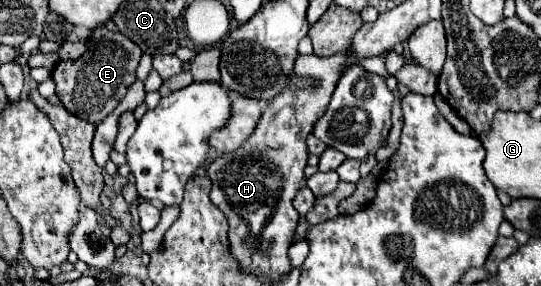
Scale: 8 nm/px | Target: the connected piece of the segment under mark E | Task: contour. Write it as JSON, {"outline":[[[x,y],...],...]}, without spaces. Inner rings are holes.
{"outline":[[[109,27],[95,29],[87,45],[91,49],[73,61],[59,61],[51,73],[55,81],[55,93],[63,107],[83,121],[99,125],[125,97],[131,83],[137,79],[135,69],[141,59],[141,49],[123,33],[113,33]]]}

